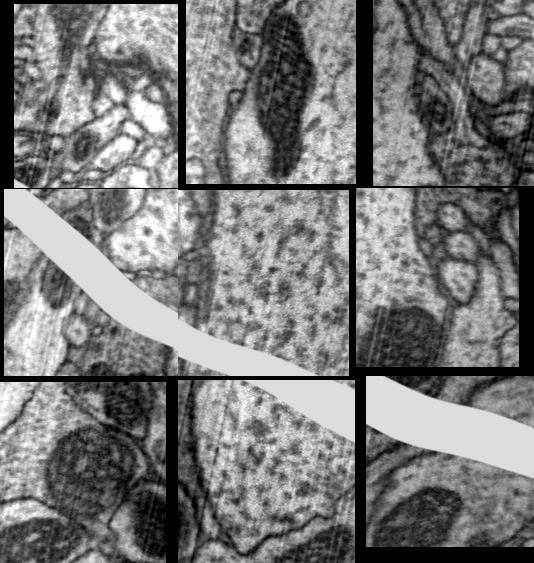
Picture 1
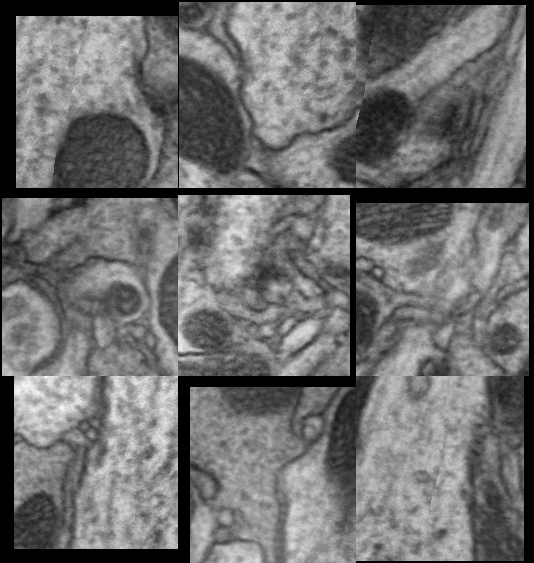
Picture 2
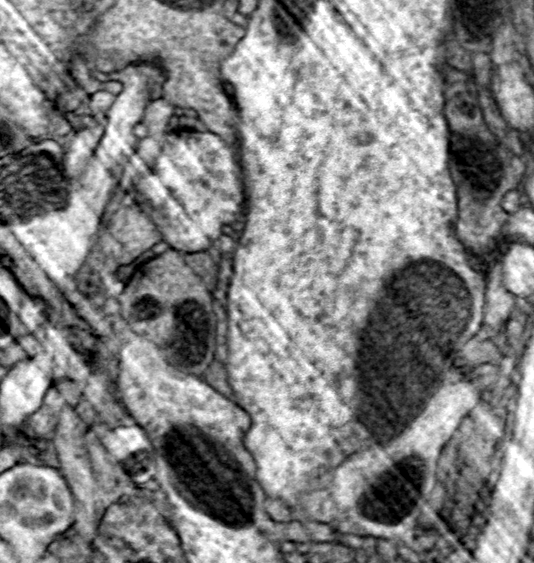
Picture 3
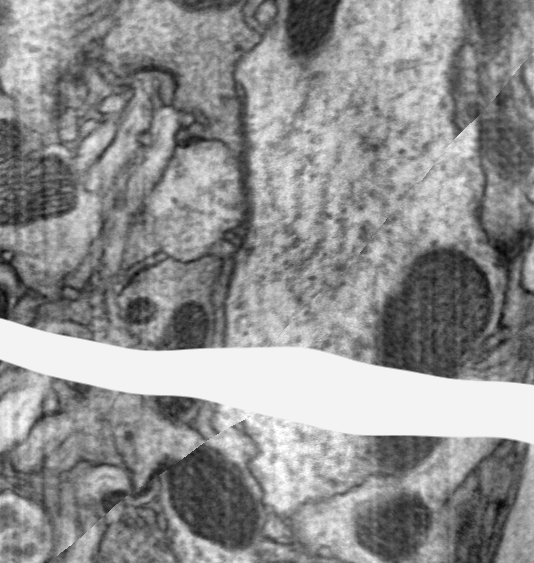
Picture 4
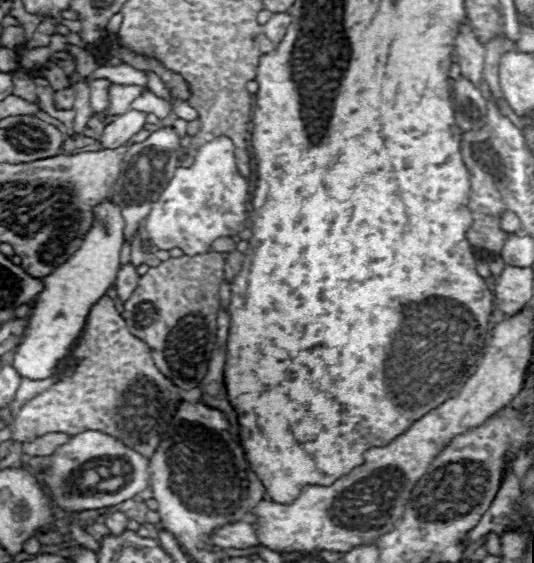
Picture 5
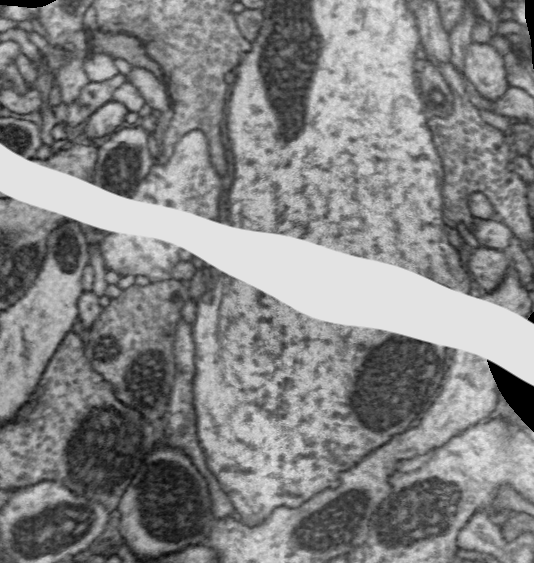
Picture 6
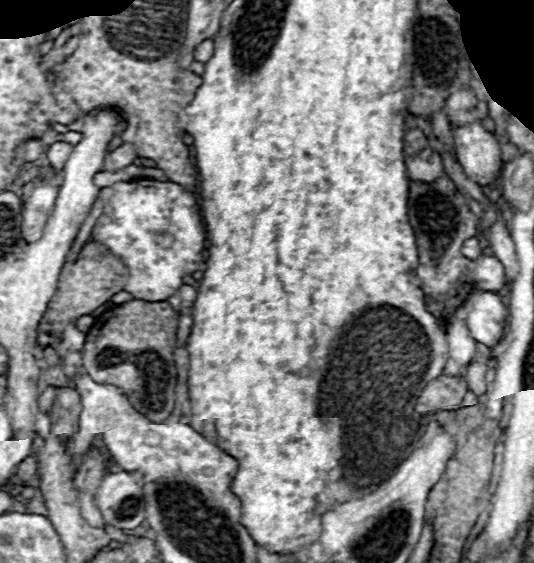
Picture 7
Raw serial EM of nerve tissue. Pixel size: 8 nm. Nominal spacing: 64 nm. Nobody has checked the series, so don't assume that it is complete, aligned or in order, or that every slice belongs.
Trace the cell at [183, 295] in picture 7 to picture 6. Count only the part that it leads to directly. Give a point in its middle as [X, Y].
[183, 271]

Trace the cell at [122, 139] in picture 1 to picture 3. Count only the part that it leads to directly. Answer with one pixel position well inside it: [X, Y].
[78, 153]

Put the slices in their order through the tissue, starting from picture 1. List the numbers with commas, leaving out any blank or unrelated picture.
1, 6, 5, 2, 4, 3, 7

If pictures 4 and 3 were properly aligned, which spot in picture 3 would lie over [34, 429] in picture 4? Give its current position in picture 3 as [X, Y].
[46, 396]

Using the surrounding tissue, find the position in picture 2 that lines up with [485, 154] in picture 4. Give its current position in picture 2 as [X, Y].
[148, 20]

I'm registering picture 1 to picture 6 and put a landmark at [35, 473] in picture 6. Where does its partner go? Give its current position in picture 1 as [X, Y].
[23, 490]

